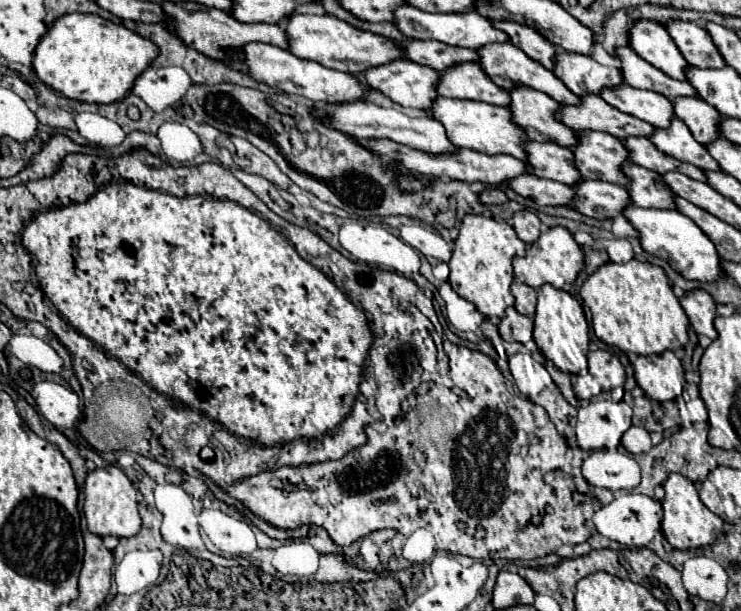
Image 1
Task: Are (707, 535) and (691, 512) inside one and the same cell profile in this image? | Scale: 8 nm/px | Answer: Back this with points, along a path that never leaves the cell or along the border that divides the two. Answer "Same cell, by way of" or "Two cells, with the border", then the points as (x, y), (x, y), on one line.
Same cell, by way of (695, 526)

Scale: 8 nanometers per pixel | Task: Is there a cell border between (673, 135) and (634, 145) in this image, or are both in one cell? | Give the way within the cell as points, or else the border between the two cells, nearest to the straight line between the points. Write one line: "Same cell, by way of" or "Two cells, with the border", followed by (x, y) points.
Two cells, with the border (648, 137), (649, 141), (660, 152), (665, 153), (665, 155), (670, 155), (675, 157), (675, 159), (679, 159), (679, 161), (690, 163), (703, 170)

